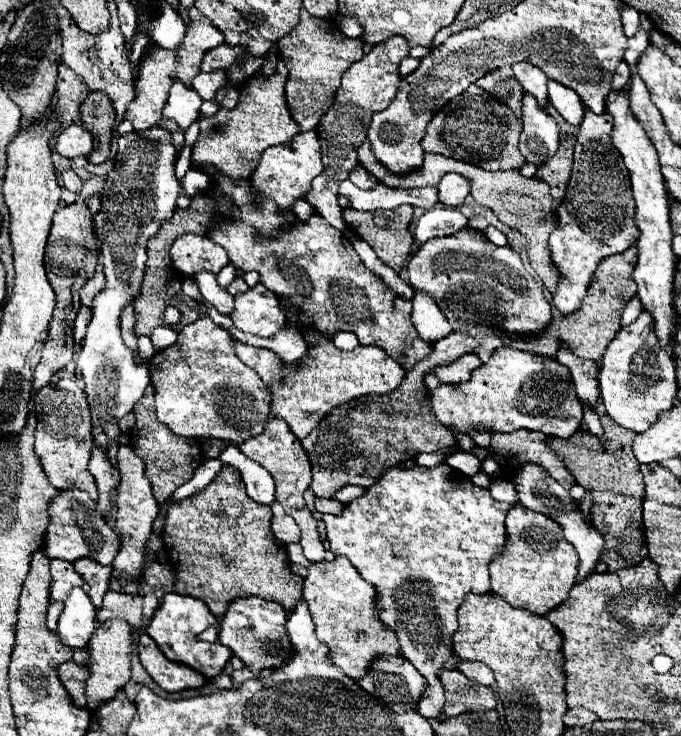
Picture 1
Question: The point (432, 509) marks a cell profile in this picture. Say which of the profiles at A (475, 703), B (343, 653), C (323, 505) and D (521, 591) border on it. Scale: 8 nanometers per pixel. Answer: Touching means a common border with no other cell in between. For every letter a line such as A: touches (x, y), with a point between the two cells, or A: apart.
A: touches (443, 690)
B: touches (375, 600)
C: touches (335, 513)
D: touches (501, 549)

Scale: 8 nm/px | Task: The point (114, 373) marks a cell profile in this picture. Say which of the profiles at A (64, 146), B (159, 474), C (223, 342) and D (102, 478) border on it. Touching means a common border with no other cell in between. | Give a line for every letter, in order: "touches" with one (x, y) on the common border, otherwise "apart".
A: apart
B: touches (141, 396)
C: touches (149, 373)
D: touches (98, 444)

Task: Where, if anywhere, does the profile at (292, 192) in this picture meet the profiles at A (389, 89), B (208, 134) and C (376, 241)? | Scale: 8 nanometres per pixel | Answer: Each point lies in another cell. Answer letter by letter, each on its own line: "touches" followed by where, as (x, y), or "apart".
A: touches (320, 161)
B: touches (267, 148)
C: apart

